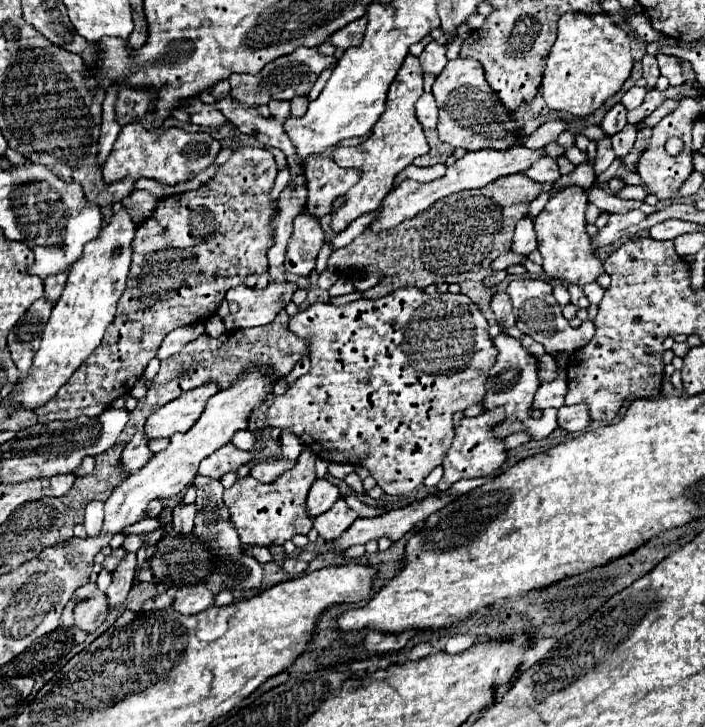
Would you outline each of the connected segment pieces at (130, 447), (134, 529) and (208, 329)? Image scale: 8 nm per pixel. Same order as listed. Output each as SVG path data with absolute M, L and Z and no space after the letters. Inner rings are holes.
M139 431L133 435L133 439L123 449L121 467L125 473L135 473L149 461L149 457L153 457L153 451L149 449L149 439L145 437L143 431Z
M158 518L156 519L141 519L139 523L133 523L129 529L123 529L123 535L133 535L133 533L149 533L161 527Z
M213 315L209 320L205 322L205 332L214 338L225 338L228 334L226 328L219 315Z

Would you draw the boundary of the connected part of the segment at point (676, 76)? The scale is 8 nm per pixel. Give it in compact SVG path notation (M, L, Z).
M659 53L659 55L657 55L657 61L659 61L661 75L665 75L665 77L671 81L671 85L681 85L681 83L685 83L683 73L677 71L679 67L677 67L677 59L675 59L675 57L665 55L665 53Z

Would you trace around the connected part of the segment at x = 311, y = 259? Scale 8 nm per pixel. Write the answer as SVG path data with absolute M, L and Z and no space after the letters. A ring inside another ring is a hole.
M309 213L297 215L291 239L299 239L299 275L309 275L315 269L315 259L325 243L319 219Z

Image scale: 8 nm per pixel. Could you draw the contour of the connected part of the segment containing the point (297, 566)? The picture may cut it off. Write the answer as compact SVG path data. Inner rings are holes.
M287 559L283 563L283 571L289 575L289 577L299 577L301 573L305 573L309 567L307 561L301 561L301 559Z

